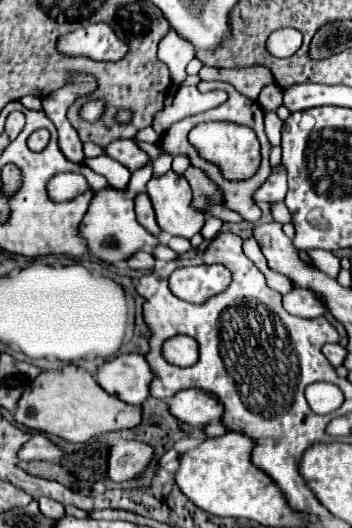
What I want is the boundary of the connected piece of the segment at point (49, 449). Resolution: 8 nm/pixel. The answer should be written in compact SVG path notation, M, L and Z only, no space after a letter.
M32 435L20 449L18 449L18 459L32 461L32 459L48 459L48 461L58 461L64 453L52 445L52 441L46 435Z

